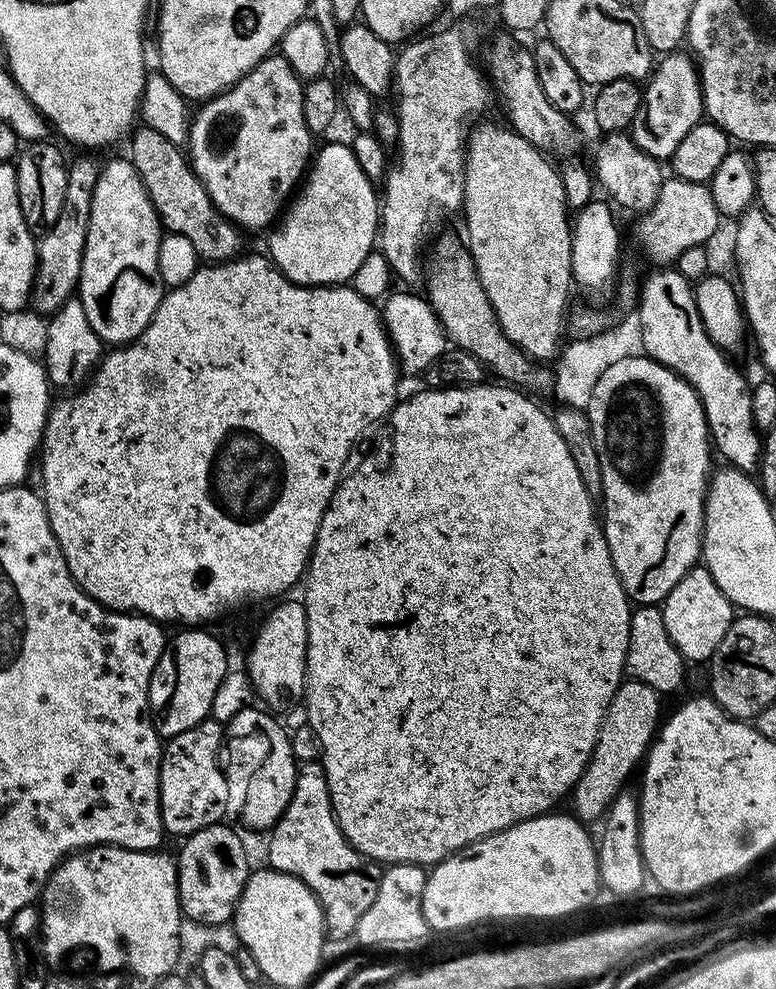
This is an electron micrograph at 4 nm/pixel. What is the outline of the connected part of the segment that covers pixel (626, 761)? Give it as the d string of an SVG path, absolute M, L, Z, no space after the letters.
M628 678L620 683L614 698L610 698L610 706L606 706L606 714L602 718L602 726L598 730L590 762L570 793L573 808L571 811L577 820L599 821L608 811L610 802L614 802L616 795L625 791L627 784L624 783L631 778L635 768L637 771L641 767L662 723L660 700L661 693L646 686L646 682Z

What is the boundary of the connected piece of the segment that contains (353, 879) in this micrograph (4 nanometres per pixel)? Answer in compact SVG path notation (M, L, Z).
M323 764L299 765L293 797L268 837L267 863L277 872L298 878L315 894L324 912L324 927L331 939L332 936L336 940L343 936L351 937L358 926L358 918L370 910L378 895L382 868L369 862L342 834L330 802Z

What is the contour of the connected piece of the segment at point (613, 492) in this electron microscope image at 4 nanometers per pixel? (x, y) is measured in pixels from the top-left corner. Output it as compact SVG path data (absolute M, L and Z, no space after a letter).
M646 354L640 357L626 357L606 367L602 376L594 383L594 388L586 401L588 420L592 423L592 441L598 450L598 462L602 462L602 527L606 546L610 550L610 558L614 562L614 570L618 570L618 578L626 590L629 601L633 605L654 604L663 605L664 599L682 582L682 578L692 568L697 567L702 556L702 541L704 538L704 498L708 495L708 481L714 457L714 445L710 439L708 419L704 417L704 407L698 394L676 372L671 372L657 360L651 360Z

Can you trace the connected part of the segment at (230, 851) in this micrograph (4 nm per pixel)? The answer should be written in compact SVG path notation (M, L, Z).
M226 825L206 826L181 843L184 845L176 865L180 910L187 919L189 916L200 924L227 925L236 915L236 903L250 875L248 852L239 834Z

